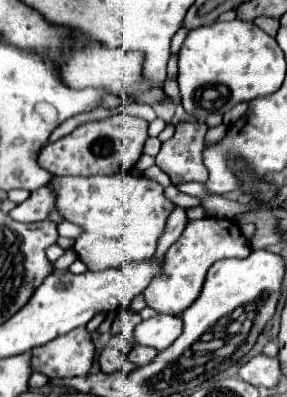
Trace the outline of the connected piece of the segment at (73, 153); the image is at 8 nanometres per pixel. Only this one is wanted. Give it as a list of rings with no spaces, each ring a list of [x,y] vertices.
[[[127,113],[113,115],[103,121],[93,121],[77,127],[63,139],[49,143],[39,153],[39,165],[51,175],[117,175],[129,173],[143,153],[143,145],[149,137],[149,123]]]

